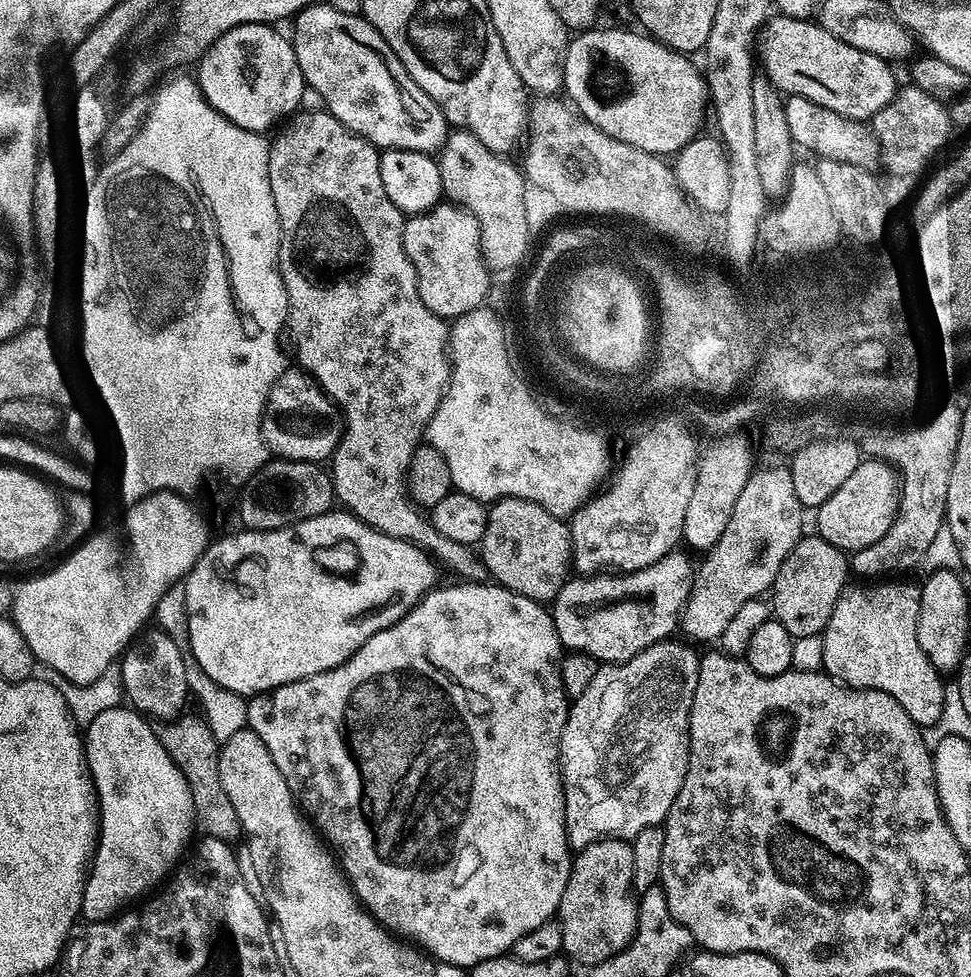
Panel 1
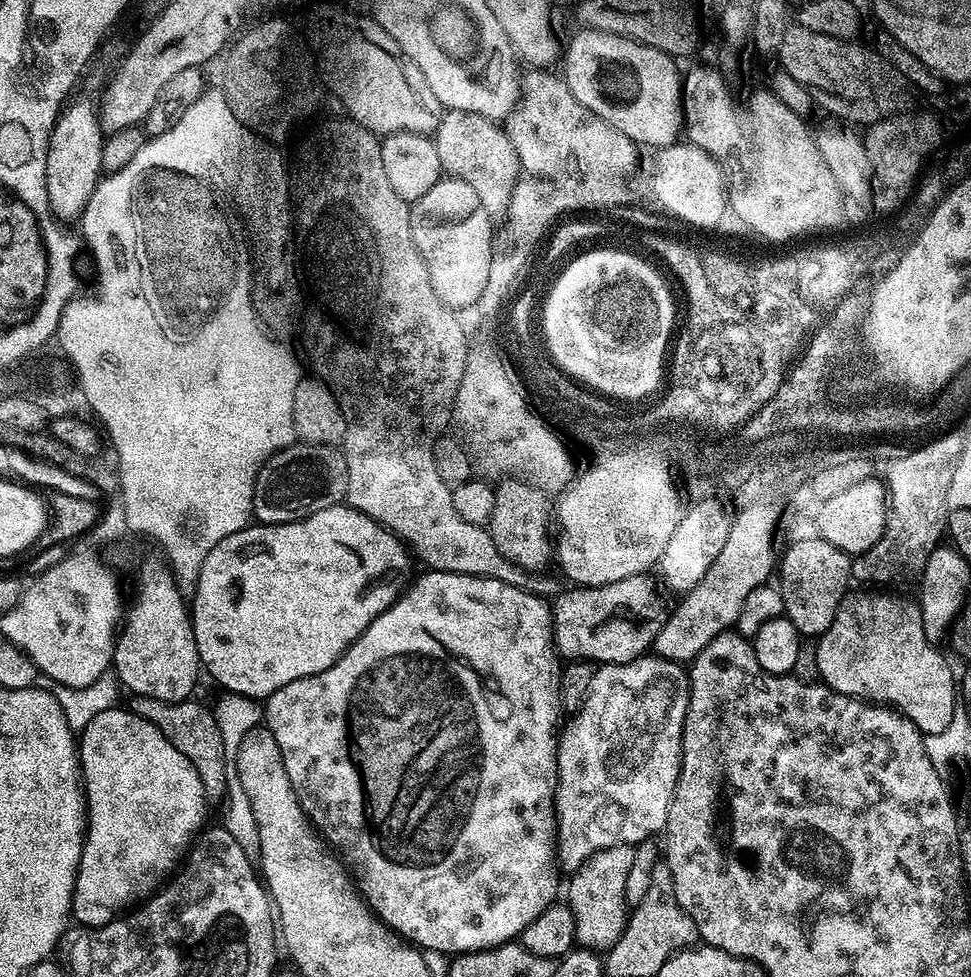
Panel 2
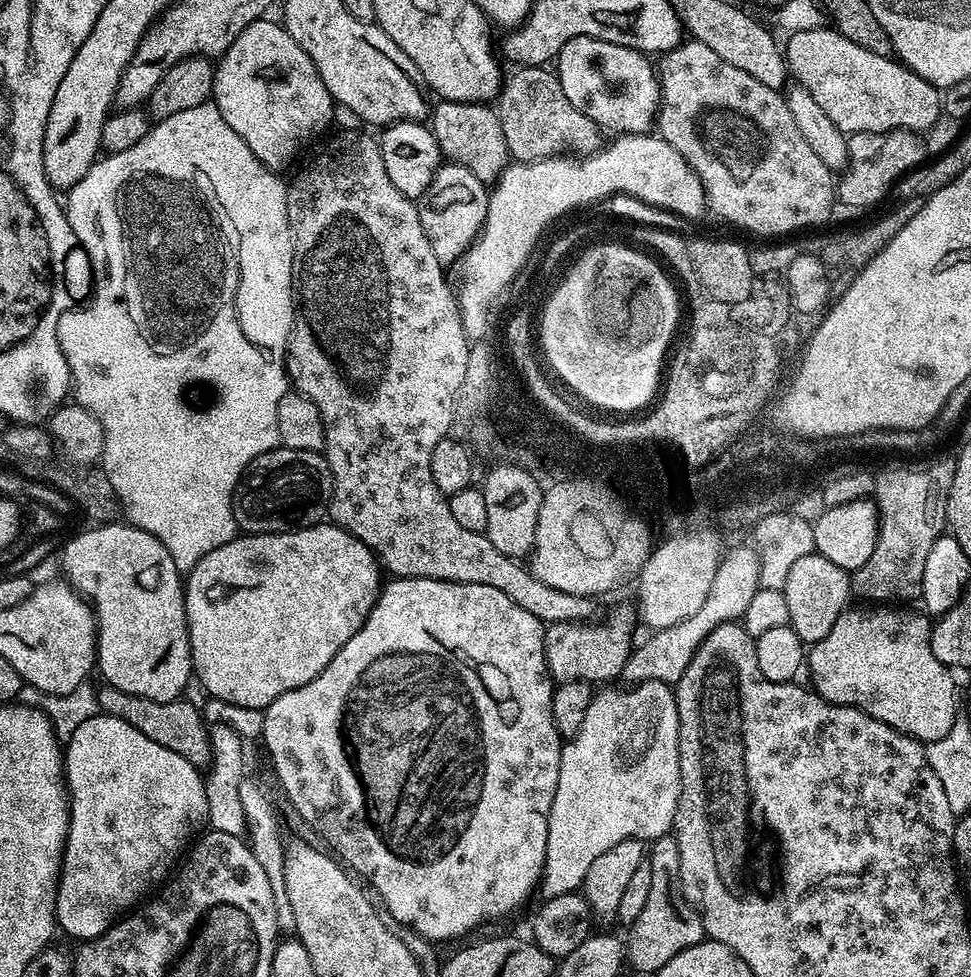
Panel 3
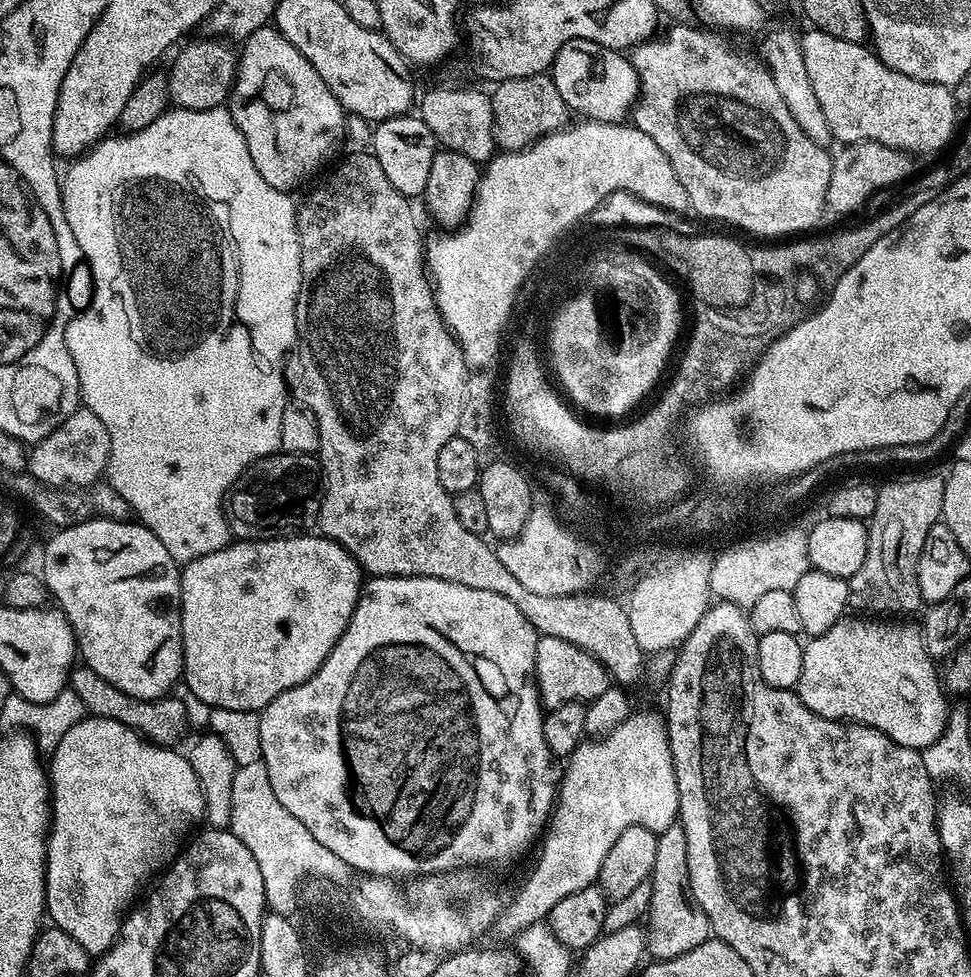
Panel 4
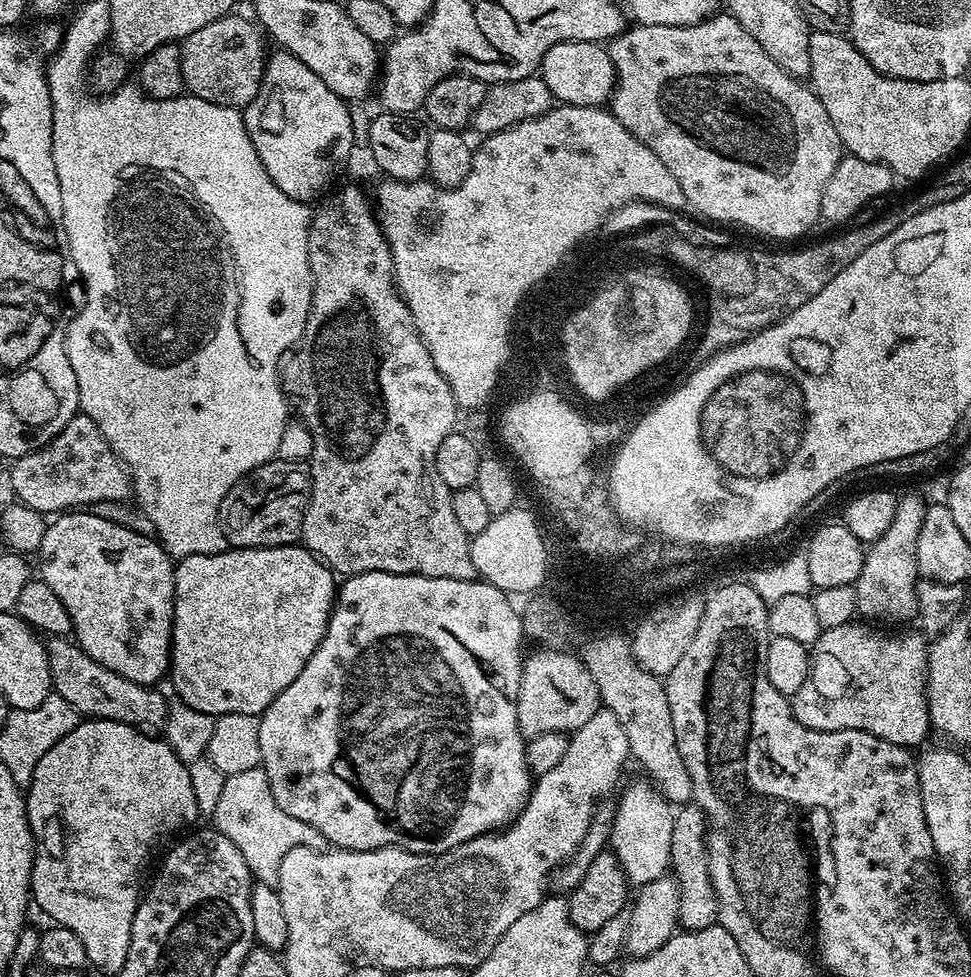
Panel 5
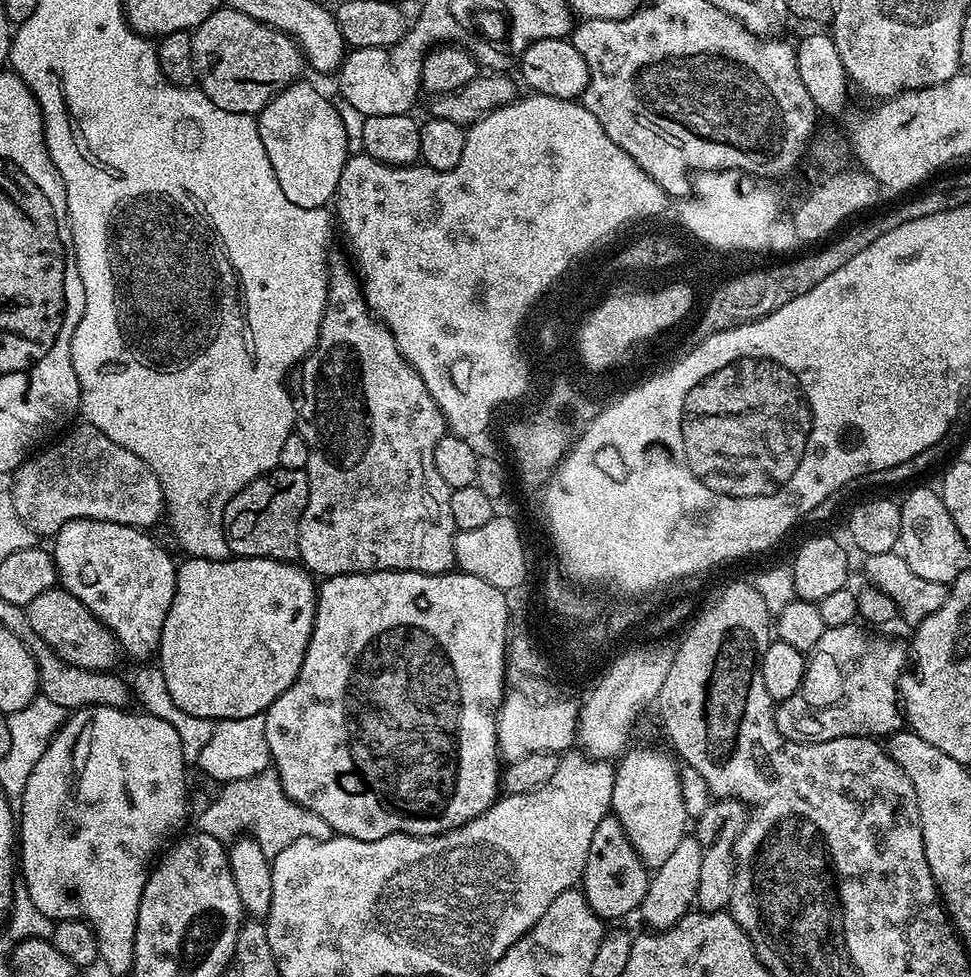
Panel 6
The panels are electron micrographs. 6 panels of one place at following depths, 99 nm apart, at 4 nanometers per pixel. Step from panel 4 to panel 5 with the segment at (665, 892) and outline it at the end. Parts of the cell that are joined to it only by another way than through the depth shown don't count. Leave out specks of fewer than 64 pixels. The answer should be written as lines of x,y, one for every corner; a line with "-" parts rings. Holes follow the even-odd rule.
696,803
685,804
675,813
672,822
671,875
680,886
681,929
697,932
700,928
711,928
717,923
718,909
712,879
708,873
706,851
706,817

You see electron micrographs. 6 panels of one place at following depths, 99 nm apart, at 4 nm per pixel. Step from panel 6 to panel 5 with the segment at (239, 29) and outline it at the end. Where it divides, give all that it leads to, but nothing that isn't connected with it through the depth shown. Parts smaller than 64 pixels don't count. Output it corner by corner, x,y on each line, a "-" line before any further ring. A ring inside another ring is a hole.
229,14
214,22
206,22
202,30
194,30
194,34
187,36
179,47
184,87
191,95
206,102
243,110
254,94
258,94
258,86
264,77
266,36
259,23
236,15

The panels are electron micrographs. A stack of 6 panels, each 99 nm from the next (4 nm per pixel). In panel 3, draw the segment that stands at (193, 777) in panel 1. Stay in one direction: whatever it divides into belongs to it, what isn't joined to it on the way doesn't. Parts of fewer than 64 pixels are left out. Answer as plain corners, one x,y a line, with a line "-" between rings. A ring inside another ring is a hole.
104,686
104,689
101,687
96,697
103,715
123,718
126,722
130,722
130,726
142,730
146,738
154,738
158,746
166,746
174,750
174,754
182,754
182,758
189,760
195,768
204,770
209,767
212,760
210,728
201,709
196,708
187,699
154,702
150,698
128,696
122,690
111,686

